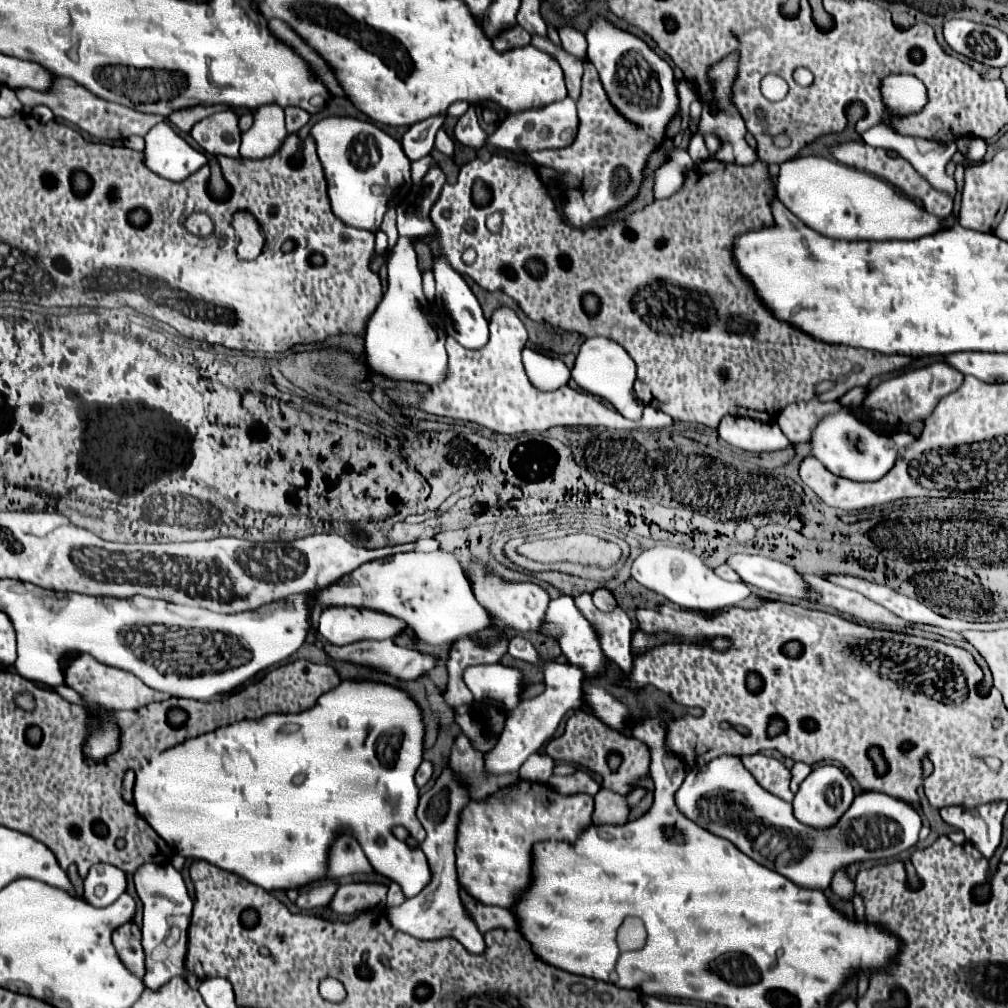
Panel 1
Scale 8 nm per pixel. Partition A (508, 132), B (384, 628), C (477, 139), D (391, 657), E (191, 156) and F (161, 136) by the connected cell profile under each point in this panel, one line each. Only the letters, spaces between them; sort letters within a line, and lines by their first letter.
A
B
C
D
E F

